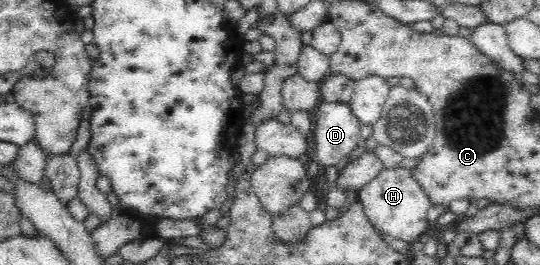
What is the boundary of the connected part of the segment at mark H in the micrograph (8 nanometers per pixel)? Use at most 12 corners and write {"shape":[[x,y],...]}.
{"shape":[[401,165],[356,192],[378,234],[431,231],[430,198]]}

